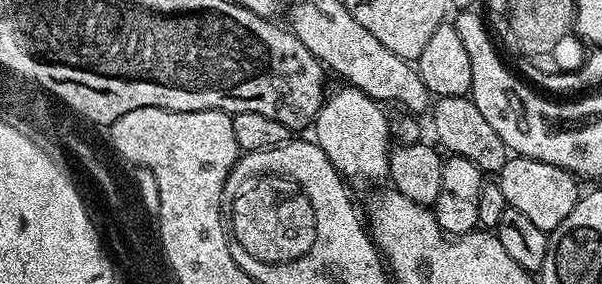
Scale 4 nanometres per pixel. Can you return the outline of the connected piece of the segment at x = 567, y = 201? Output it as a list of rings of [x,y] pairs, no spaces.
[[[524,155],[508,158],[504,167],[497,172],[497,182],[501,193],[505,193],[507,206],[517,209],[517,213],[525,213],[525,217],[529,217],[537,229],[548,233],[557,229],[557,225],[561,225],[561,221],[573,213],[581,198],[580,180],[570,171]]]

